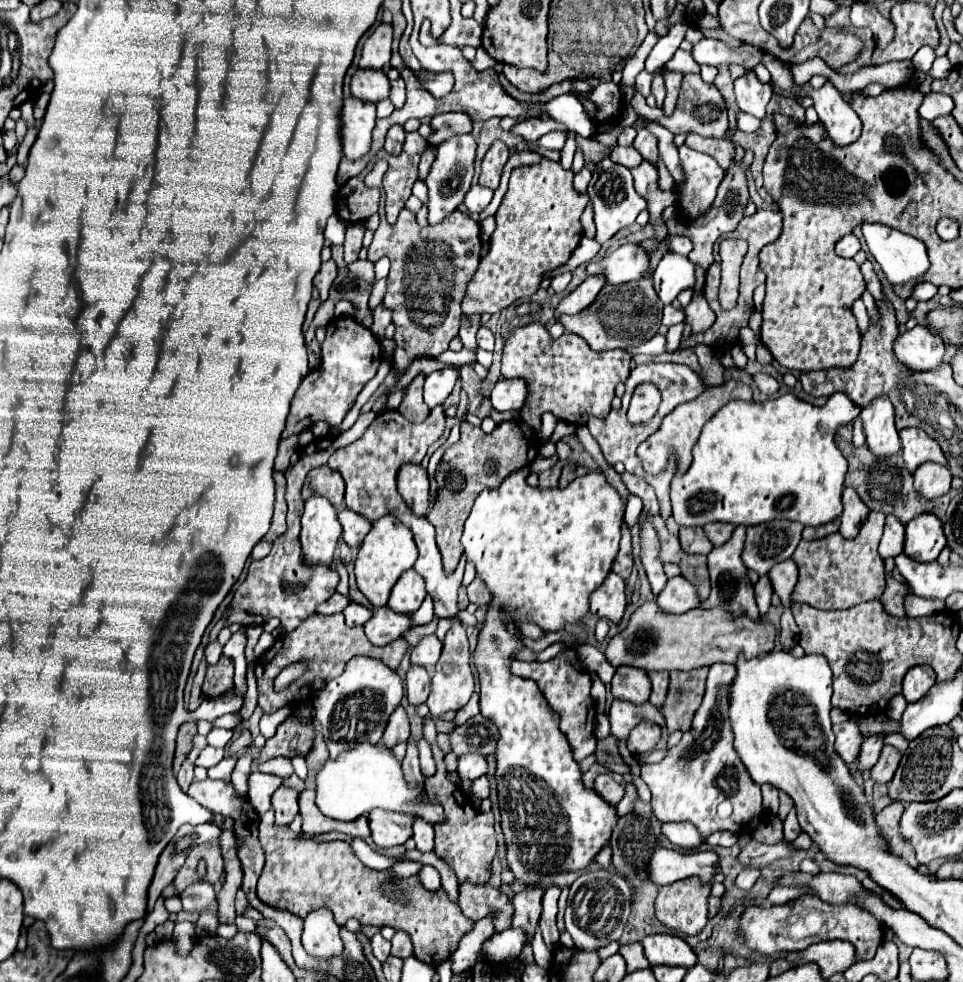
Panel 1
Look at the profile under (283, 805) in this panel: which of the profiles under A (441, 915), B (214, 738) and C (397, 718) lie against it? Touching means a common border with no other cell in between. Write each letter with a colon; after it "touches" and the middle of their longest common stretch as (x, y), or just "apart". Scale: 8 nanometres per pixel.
A: touches (274, 819)
B: apart
C: apart

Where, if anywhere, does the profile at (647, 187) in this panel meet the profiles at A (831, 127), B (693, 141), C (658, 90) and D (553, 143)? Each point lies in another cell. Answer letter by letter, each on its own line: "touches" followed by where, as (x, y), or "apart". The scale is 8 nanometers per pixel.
A: apart
B: apart
C: apart
D: apart

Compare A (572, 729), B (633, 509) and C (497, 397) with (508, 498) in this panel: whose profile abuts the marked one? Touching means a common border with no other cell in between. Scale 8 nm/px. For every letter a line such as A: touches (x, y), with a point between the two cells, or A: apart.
A: touches (550, 706)
B: touches (623, 512)
C: apart

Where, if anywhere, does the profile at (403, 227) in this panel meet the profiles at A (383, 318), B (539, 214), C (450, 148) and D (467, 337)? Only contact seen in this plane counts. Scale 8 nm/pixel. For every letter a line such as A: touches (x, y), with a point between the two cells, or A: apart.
A: touches (389, 309)
B: touches (466, 285)
C: touches (448, 215)
D: touches (460, 324)

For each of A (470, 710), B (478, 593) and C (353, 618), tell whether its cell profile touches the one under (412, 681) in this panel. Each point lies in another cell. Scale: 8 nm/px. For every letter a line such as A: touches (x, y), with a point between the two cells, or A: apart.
A: apart
B: apart
C: apart

